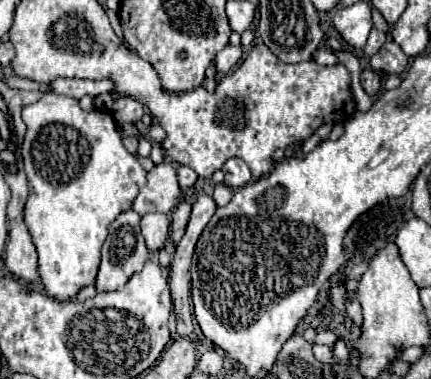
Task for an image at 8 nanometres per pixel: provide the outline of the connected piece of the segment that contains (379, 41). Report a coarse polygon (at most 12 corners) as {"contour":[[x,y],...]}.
{"contour":[[376,27],[370,31],[364,47],[366,55],[374,55],[386,41],[386,33]]}

